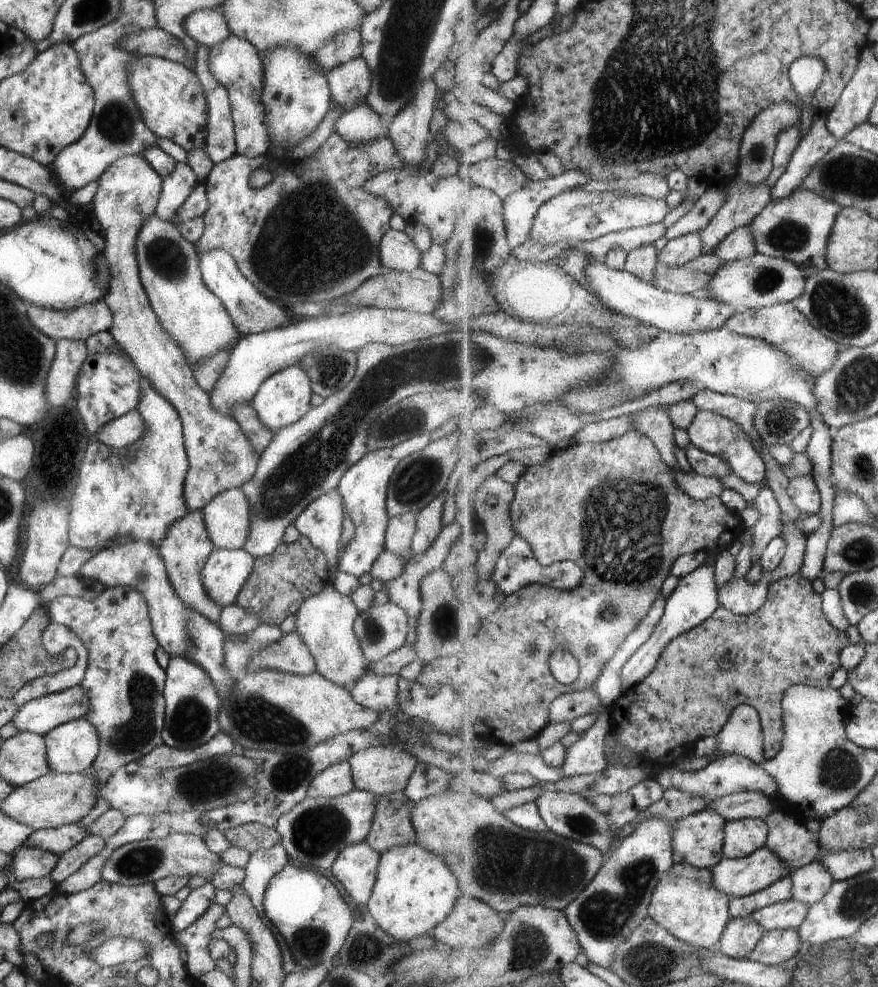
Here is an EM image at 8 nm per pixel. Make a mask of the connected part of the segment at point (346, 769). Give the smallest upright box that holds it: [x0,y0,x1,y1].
[306,761,354,799]

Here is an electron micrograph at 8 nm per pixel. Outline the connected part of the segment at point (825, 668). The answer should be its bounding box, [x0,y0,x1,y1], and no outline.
[606,574,852,777]

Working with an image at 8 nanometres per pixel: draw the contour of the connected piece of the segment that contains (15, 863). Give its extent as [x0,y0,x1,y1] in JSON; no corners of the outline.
[12,847,58,881]

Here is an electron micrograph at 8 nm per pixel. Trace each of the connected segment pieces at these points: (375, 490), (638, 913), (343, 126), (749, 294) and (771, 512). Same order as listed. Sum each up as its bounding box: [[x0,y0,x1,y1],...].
[[336,433,430,578],[564,818,673,970],[333,103,385,143],[707,252,806,309],[753,484,783,562]]

